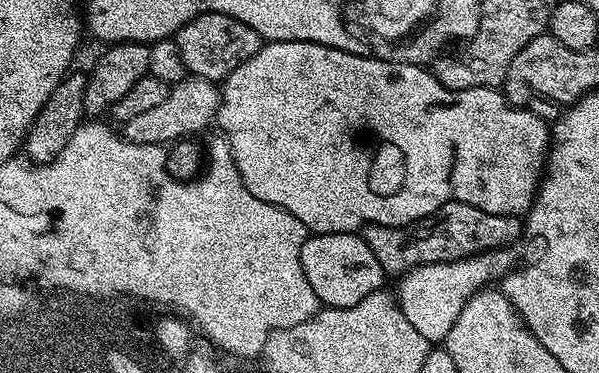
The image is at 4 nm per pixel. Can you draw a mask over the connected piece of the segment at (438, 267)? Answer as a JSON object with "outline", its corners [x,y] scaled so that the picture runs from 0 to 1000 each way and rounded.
{"outline":[[[861,643],[848,649],[831,670],[811,670],[808,681],[793,681],[788,692],[736,708],[710,708],[681,724],[664,748],[666,834],[715,922],[738,920],[756,869],[763,869],[763,847],[770,847],[781,802],[815,761],[826,761],[831,745],[845,748],[855,727],[871,716],[881,692],[878,654],[873,643]]]}

